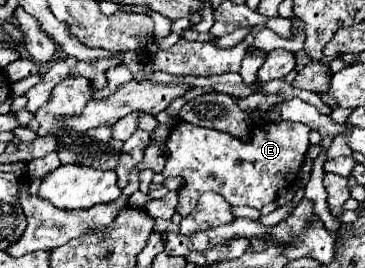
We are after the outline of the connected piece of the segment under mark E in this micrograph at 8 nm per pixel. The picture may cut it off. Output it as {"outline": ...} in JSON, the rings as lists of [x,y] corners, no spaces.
{"outline":[[[178,122],[170,136],[168,136],[168,162],[164,168],[164,176],[180,176],[184,180],[182,188],[178,190],[178,206],[176,210],[186,216],[196,208],[198,196],[206,190],[218,192],[222,198],[226,198],[226,202],[234,204],[234,206],[250,206],[250,208],[262,208],[270,202],[276,200],[278,192],[282,188],[290,188],[292,182],[298,178],[300,166],[304,162],[306,150],[308,150],[308,134],[310,128],[306,128],[304,124],[296,124],[296,122],[268,122],[268,124],[258,124],[252,134],[246,140],[238,140],[232,134],[226,132],[218,132],[218,130],[210,130],[210,128],[200,128],[188,122]]]}

